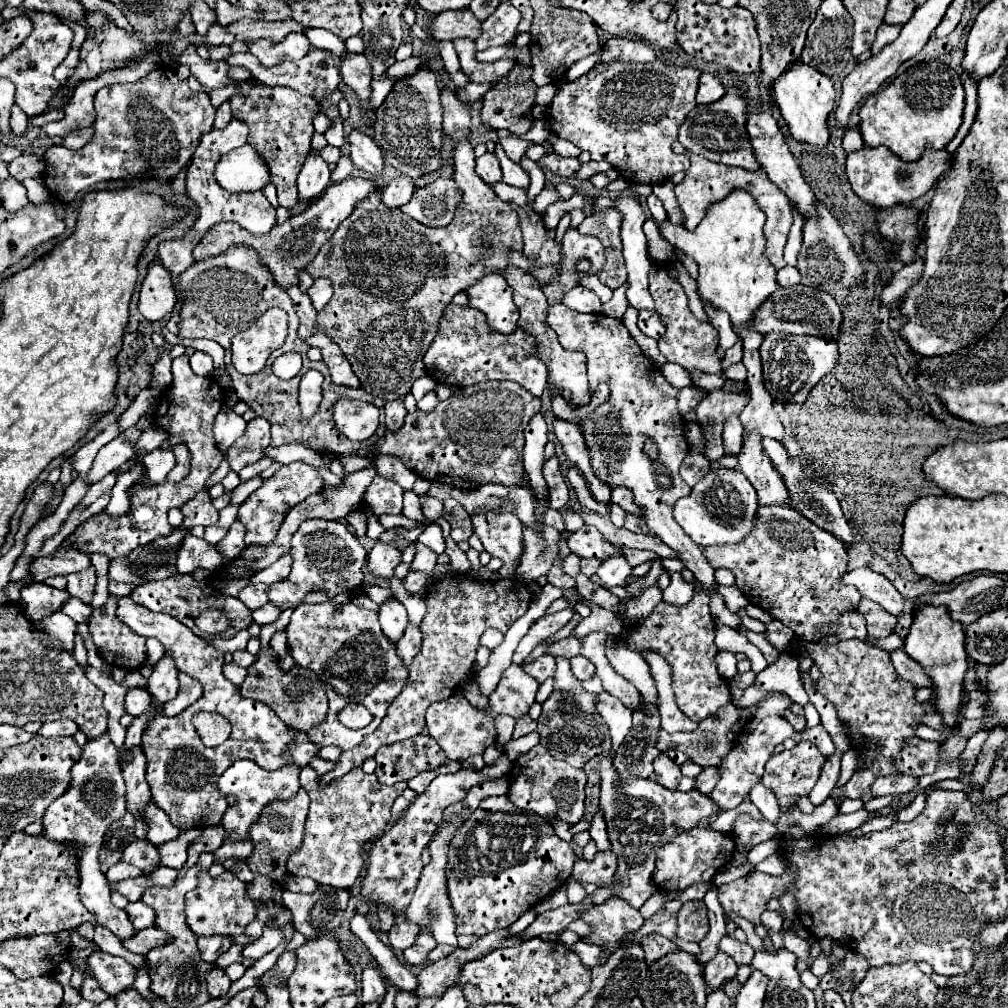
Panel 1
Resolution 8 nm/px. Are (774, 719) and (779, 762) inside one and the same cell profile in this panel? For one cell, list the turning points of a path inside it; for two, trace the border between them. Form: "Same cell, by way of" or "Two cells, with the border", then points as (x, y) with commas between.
Two cells, with the border (761, 782), (762, 777), (765, 773), (766, 763), (774, 753)

